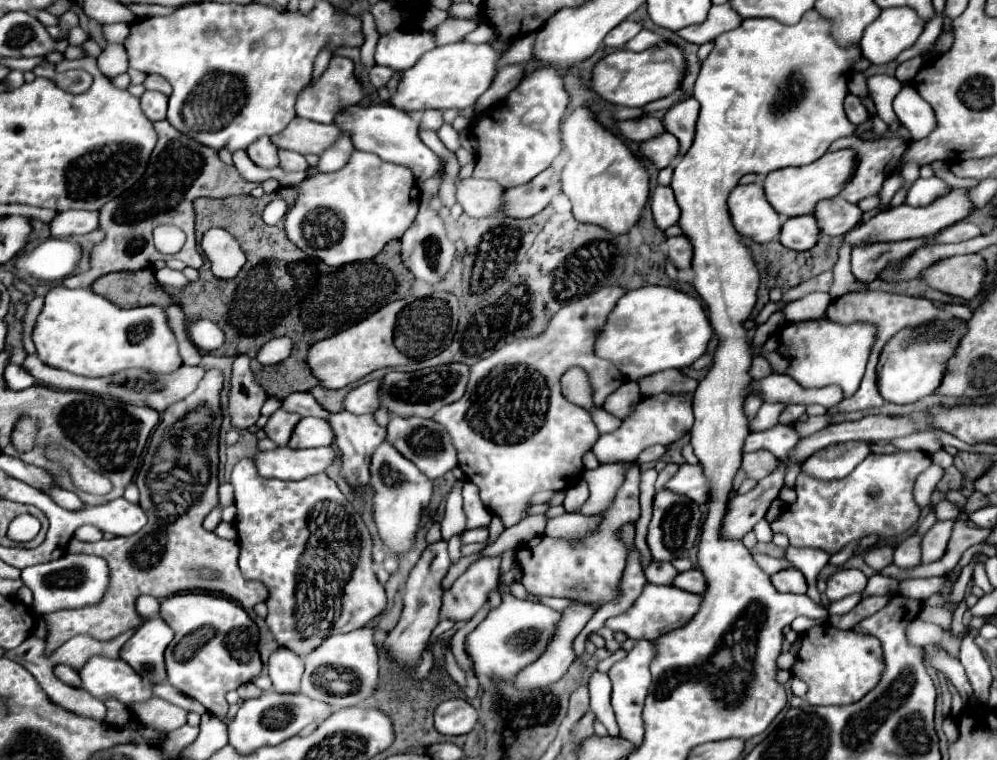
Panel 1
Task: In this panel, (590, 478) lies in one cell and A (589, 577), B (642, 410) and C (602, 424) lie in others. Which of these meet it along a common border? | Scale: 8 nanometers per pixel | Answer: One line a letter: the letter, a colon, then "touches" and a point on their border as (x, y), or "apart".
A: touches (616, 491)
B: touches (613, 463)
C: apart

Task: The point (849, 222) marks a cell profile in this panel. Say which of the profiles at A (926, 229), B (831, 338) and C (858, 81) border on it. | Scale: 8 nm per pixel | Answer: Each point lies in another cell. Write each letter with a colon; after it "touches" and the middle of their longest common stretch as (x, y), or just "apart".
A: touches (852, 229)
B: apart
C: apart

